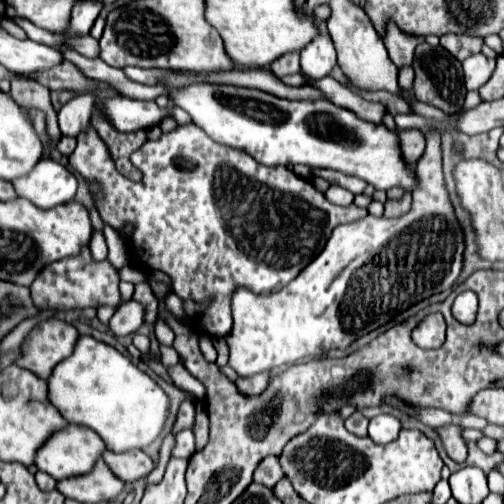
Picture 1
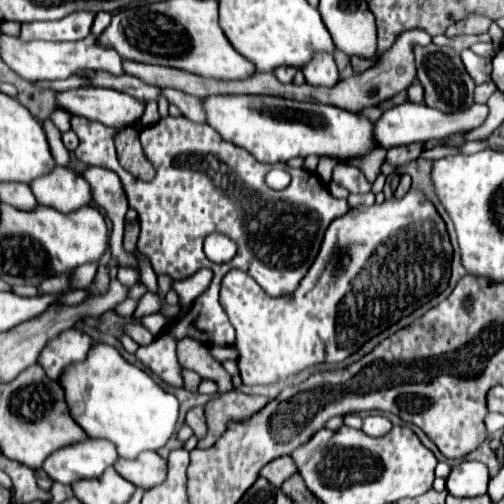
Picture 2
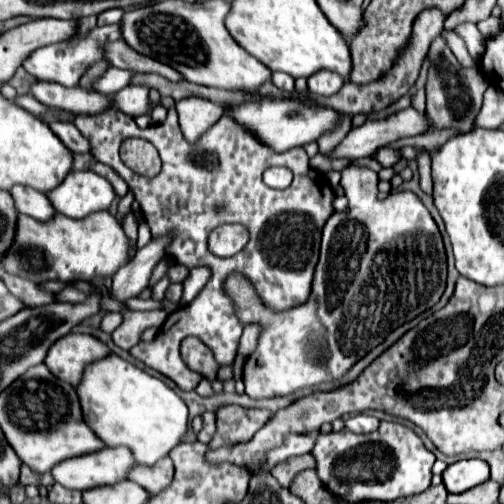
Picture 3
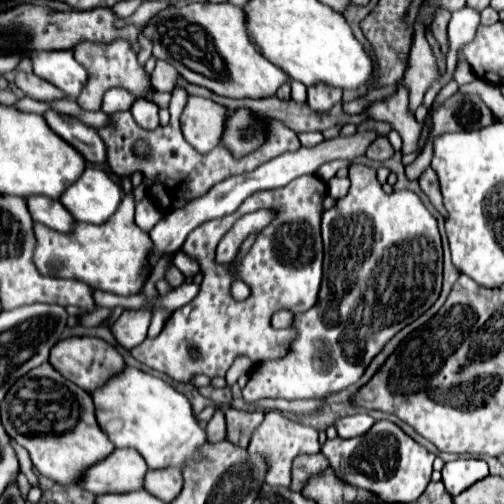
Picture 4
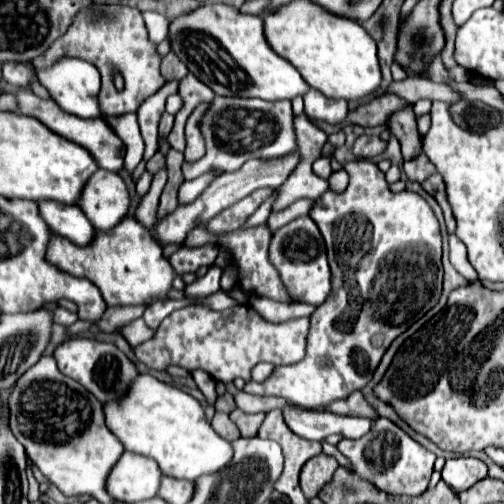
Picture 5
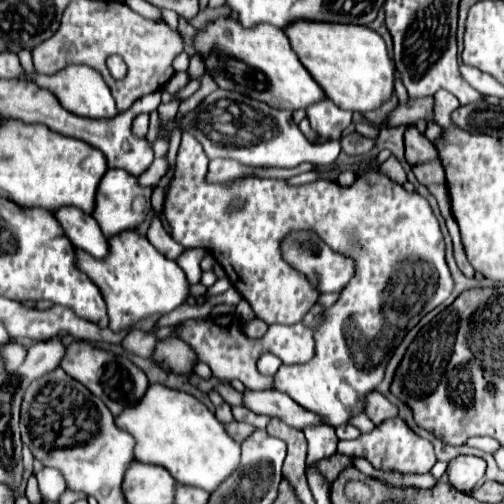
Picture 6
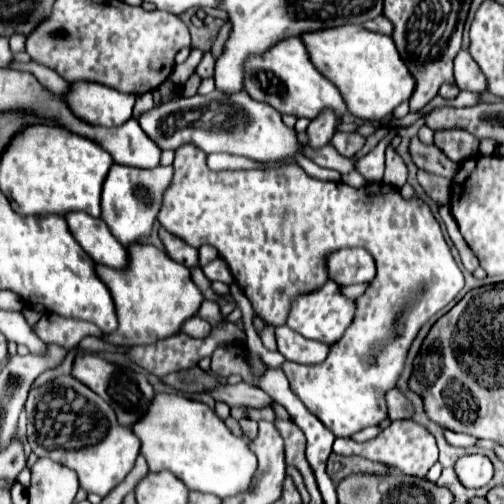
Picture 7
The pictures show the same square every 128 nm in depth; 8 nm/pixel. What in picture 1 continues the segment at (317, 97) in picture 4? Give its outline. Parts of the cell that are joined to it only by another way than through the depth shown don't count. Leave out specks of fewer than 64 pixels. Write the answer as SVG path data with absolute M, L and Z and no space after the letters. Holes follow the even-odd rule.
M320 34L308 48L302 50L300 54L300 66L306 76L312 80L320 80L330 74L330 70L336 66L336 50L330 40L330 34Z

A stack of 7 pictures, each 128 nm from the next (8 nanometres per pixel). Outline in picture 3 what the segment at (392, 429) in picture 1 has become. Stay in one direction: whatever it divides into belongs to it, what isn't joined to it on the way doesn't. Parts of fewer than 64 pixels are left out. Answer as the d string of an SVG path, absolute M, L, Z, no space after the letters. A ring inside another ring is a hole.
M356 414L356 416L346 420L346 428L356 432L356 434L374 432L378 426L380 426L380 420L376 416L370 416L370 414Z

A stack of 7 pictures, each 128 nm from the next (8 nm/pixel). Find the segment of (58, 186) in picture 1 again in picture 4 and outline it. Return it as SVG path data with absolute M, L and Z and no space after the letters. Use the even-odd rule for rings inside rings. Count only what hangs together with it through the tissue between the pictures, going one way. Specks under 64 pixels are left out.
M86 168L80 180L60 196L60 204L64 204L78 222L92 224L106 222L116 212L120 200L120 186L98 168Z

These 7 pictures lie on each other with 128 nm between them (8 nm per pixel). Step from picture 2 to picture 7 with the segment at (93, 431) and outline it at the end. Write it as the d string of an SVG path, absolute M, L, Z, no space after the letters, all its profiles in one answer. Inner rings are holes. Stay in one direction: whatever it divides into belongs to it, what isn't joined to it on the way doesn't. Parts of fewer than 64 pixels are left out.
M156 394L152 400L152 408L148 408L148 416L140 420L140 424L132 426L132 432L142 440L140 454L146 458L148 468L152 472L170 470L176 478L180 478L190 490L208 492L220 498L234 496L242 490L248 490L248 484L256 472L256 456L250 452L248 442L240 436L234 436L226 424L210 410L204 402L184 398L180 394Z

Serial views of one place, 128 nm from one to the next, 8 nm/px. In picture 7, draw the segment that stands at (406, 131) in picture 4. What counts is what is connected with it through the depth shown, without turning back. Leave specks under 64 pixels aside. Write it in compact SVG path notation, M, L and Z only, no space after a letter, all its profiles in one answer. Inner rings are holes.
M412 138L410 140L410 156L414 160L414 164L430 174L438 174L444 176L448 180L452 180L452 176L458 170L458 164L454 164L452 160L448 160L444 156L444 152L440 152L436 146L426 146L420 142L420 138Z

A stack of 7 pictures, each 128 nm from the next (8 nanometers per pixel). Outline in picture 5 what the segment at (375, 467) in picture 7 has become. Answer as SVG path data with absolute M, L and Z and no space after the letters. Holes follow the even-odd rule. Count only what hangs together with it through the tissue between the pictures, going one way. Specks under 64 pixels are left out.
M318 454L312 460L308 460L304 464L304 470L300 472L300 488L304 496L308 498L318 496L322 486L328 484L328 480L332 480L332 474L336 468L338 468L336 458L326 454Z

